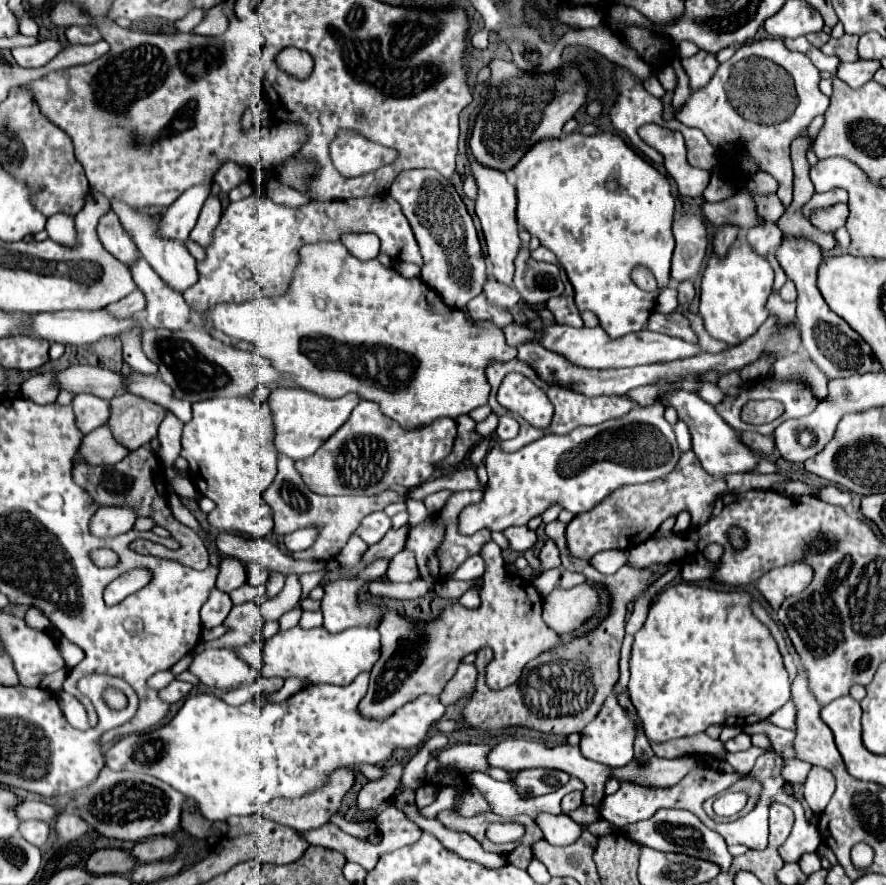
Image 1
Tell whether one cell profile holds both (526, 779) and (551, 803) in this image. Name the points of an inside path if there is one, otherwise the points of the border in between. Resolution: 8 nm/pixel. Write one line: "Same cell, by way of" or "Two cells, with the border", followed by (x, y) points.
Two cells, with the border (511, 782), (519, 798), (533, 799), (560, 790), (569, 782), (570, 777)

